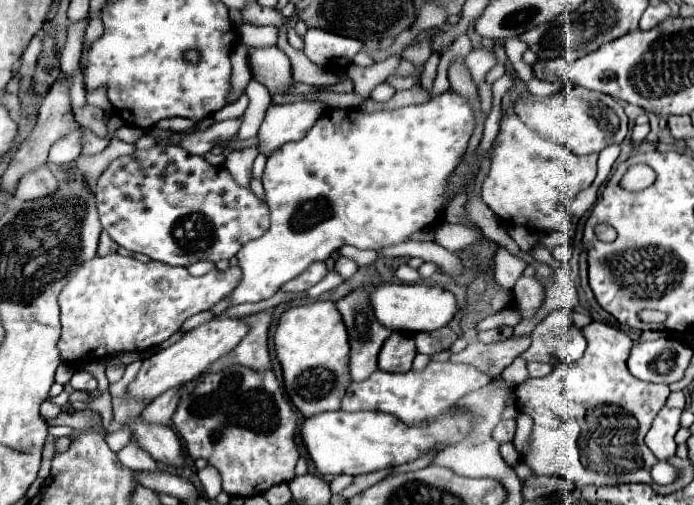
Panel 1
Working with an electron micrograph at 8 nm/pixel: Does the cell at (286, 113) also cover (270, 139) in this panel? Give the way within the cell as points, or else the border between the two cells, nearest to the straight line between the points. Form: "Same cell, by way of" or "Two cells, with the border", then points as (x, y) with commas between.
Same cell, by way of (277, 127)

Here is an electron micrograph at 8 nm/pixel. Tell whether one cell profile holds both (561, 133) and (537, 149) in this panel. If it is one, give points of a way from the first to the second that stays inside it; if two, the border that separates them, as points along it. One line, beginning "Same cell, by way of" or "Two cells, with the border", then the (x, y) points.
Two cells, with the border (529, 128), (542, 139), (561, 144), (561, 146), (565, 146), (573, 154), (584, 156), (598, 153)

